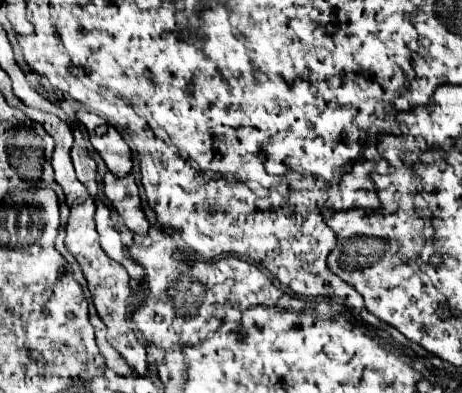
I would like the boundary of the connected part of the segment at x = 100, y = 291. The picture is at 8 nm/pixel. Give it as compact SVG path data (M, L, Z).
M46 113L42 117L42 125L56 141L56 149L54 149L54 155L52 155L52 167L54 167L54 173L56 173L56 181L62 185L62 189L66 193L66 203L70 207L70 219L68 219L68 225L66 225L66 249L76 257L76 261L82 267L82 273L88 281L88 289L92 293L94 307L98 311L98 317L108 327L108 343L124 357L124 361L132 367L132 371L136 375L146 377L148 375L146 349L144 349L144 345L138 343L138 339L136 339L136 335L134 335L134 331L130 329L130 323L128 323L128 301L132 297L130 277L124 271L124 267L120 263L112 261L104 253L104 249L100 247L96 225L94 225L94 209L96 209L94 201L92 201L90 193L86 191L86 187L76 179L72 159L70 159L70 149L72 149L72 143L74 143L72 129L62 119L58 119L56 115L46 115Z

